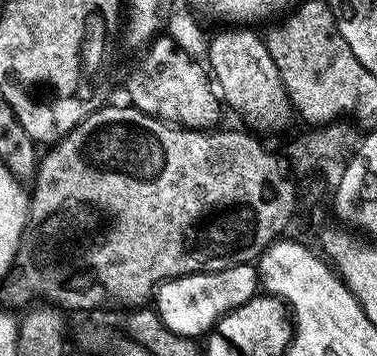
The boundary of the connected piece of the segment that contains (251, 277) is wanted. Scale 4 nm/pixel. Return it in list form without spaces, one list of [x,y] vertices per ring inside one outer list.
[[[240,262],[224,270],[204,270],[201,274],[183,274],[179,278],[170,278],[154,295],[153,306],[165,326],[173,332],[199,340],[210,334],[215,323],[229,311],[236,310],[250,298],[256,297],[260,286],[258,269],[250,262]]]

